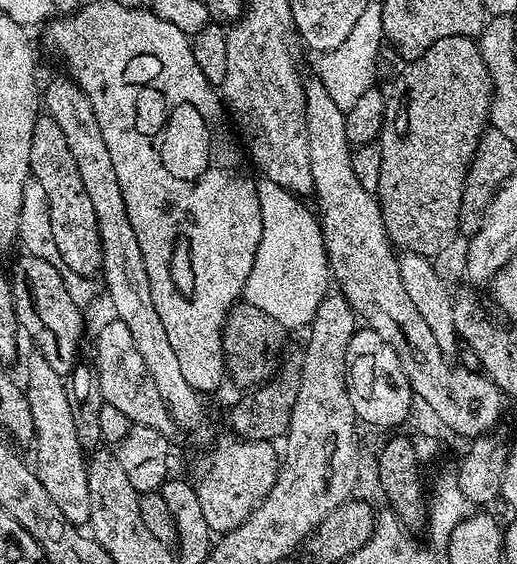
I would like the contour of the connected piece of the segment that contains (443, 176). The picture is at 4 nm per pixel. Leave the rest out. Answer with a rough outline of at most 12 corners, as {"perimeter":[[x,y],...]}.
{"perimeter":[[449,35],[389,89],[377,196],[396,250],[435,259],[493,86]]}

